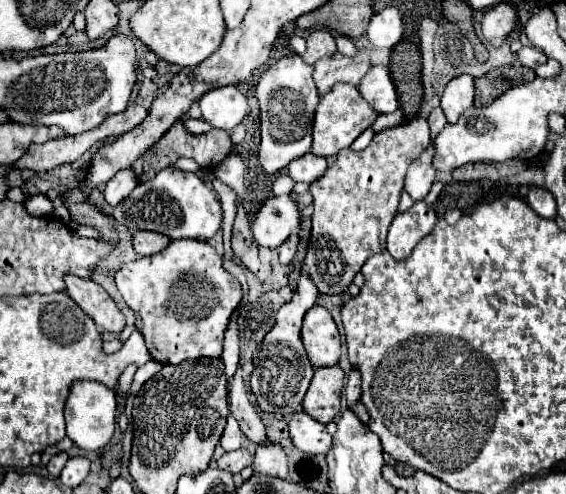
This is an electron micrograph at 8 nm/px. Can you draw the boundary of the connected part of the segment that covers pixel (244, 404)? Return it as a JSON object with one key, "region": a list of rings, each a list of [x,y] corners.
{"region":[[[238,367],[234,381],[232,381],[232,389],[230,389],[230,411],[236,417],[236,421],[240,423],[242,433],[254,443],[254,445],[270,445],[266,439],[266,429],[264,423],[260,421],[258,411],[254,409],[254,405],[248,399],[246,393],[246,385],[242,381],[242,369]]]}

